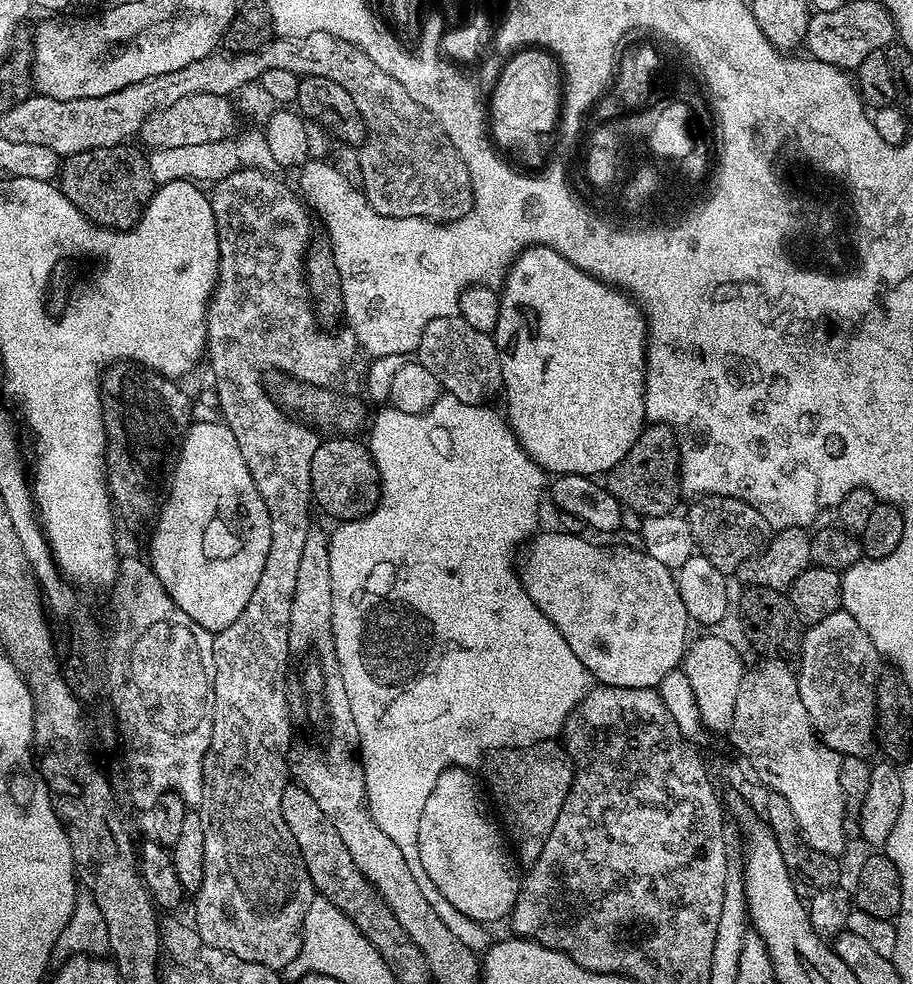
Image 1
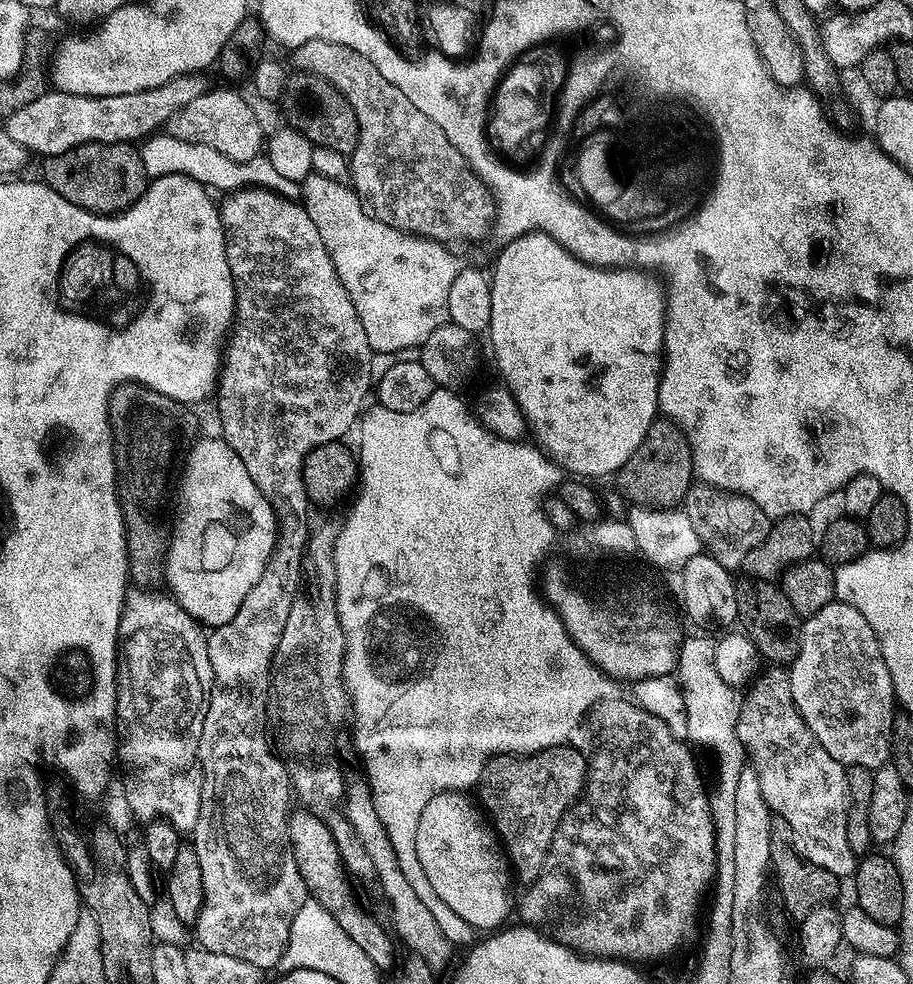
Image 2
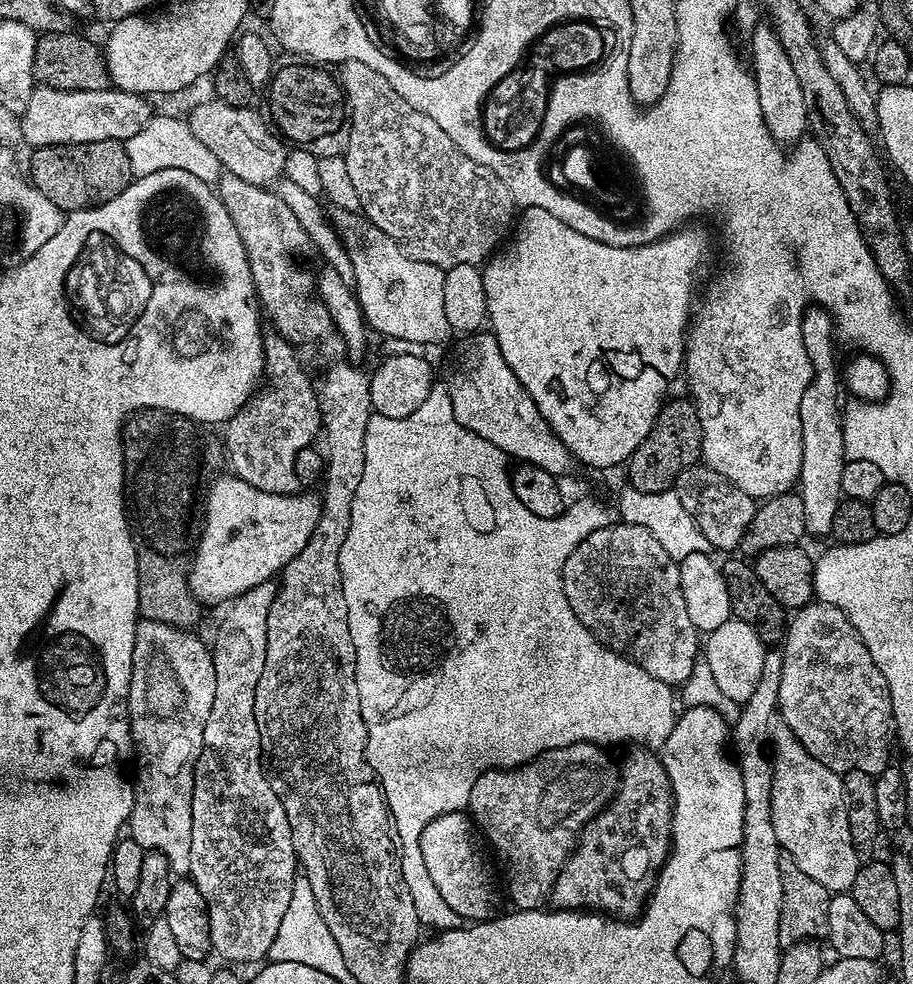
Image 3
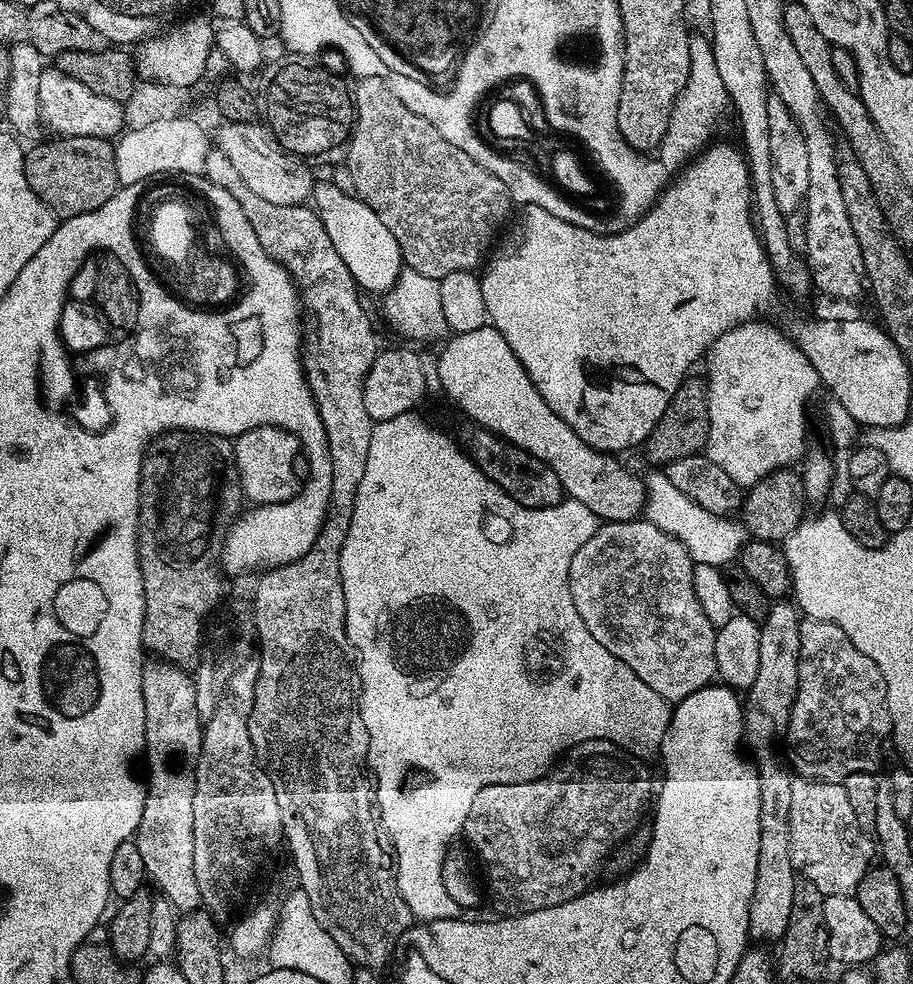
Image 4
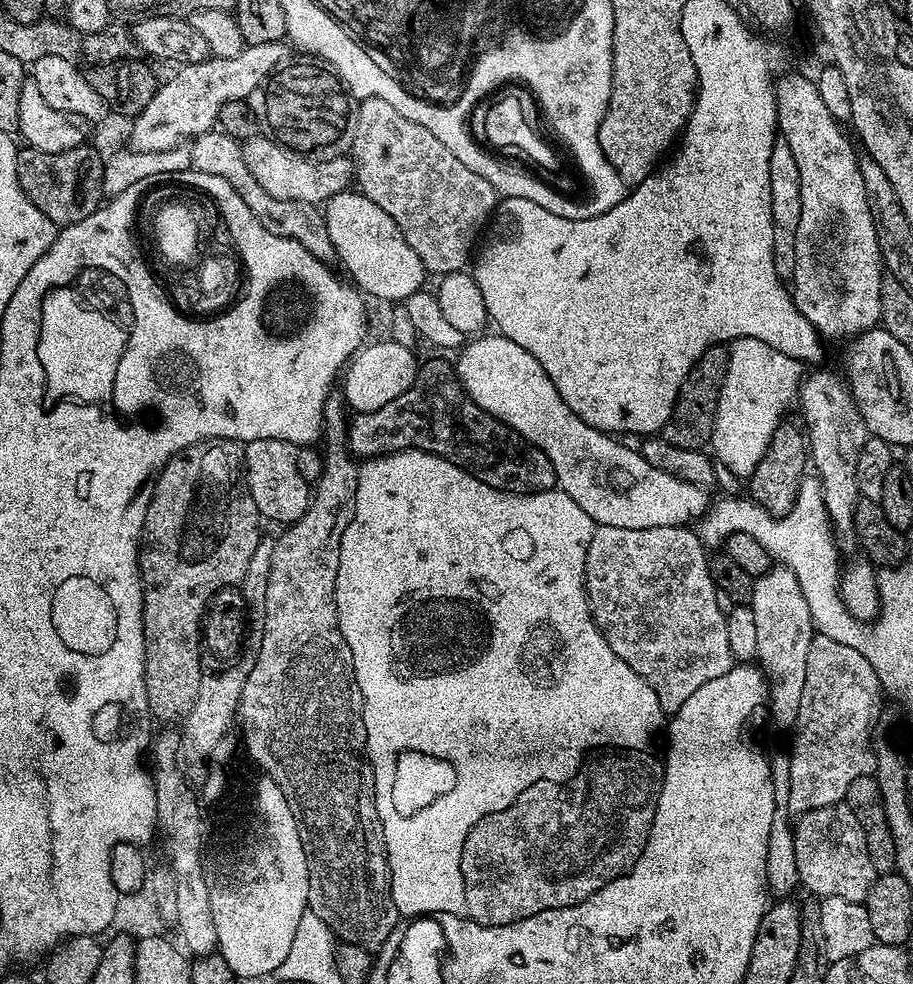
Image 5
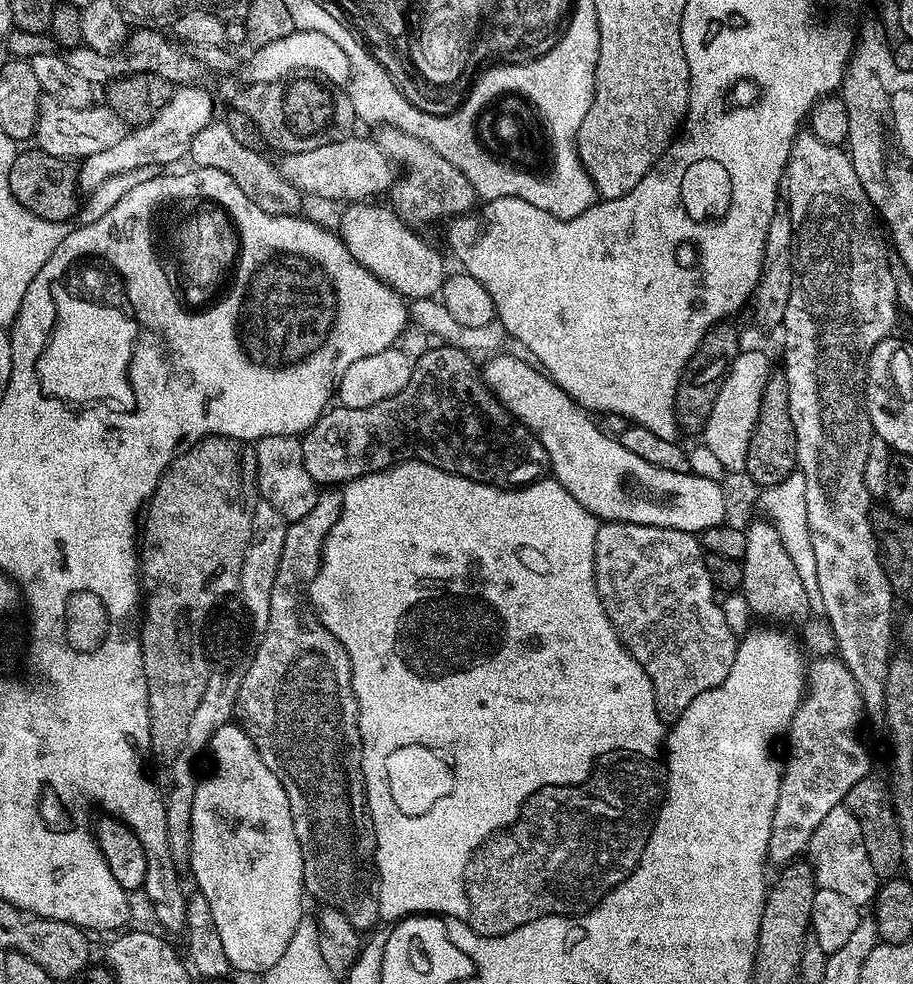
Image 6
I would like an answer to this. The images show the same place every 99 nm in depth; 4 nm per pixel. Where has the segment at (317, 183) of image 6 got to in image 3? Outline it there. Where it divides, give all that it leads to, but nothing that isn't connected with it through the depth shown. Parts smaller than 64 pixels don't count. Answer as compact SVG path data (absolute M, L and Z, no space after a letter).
M211 98L193 103L192 112L186 117L194 138L202 142L218 158L224 172L242 178L242 182L272 186L284 176L286 144L283 139L251 107L239 108Z

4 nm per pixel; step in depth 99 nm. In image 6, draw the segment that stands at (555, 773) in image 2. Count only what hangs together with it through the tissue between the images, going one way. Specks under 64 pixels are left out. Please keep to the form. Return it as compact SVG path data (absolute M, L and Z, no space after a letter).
M620 754L613 764L601 763L586 779L572 782L566 786L546 786L537 788L520 809L520 816L509 828L488 837L472 854L472 860L466 866L464 885L468 895L468 923L480 936L505 936L526 922L534 922L543 916L570 916L579 914L589 908L595 908L600 899L614 886L618 886L638 866L642 858L642 850L646 850L646 842L650 839L652 828L656 825L656 816L664 804L664 792L668 789L668 778L663 763L659 759L635 754Z

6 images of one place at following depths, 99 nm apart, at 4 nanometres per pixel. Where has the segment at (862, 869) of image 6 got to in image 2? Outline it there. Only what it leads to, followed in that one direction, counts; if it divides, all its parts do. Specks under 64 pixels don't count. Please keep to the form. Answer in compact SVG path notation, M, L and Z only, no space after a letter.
M772 666L769 669L769 672L761 671L743 693L736 733L756 769L758 783L762 786L762 798L766 798L766 806L771 810L773 817L786 822L786 826L798 841L804 859L822 870L830 870L830 874L835 876L851 877L855 873L858 857L854 850L850 850L850 841L846 838L848 791L844 777L845 765L830 758L830 754L826 754L826 750L822 750L822 746L810 734L794 706L794 694L790 694L787 671L780 666Z

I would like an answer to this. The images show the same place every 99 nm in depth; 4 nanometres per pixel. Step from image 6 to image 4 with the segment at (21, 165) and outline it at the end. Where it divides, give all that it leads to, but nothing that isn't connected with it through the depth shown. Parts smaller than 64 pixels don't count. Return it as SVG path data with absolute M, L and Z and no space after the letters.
M62 136L48 139L52 140L41 139L25 151L24 173L26 182L30 182L30 190L34 190L34 194L38 194L40 201L56 213L57 217L69 220L78 214L90 214L117 192L116 149L111 139L103 140L93 136Z

